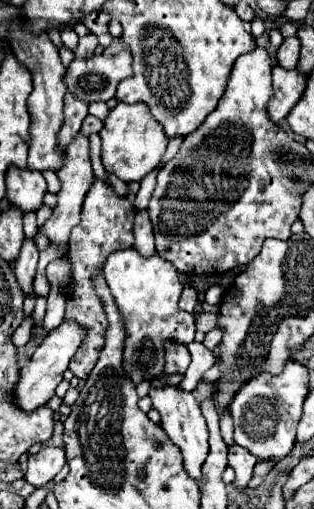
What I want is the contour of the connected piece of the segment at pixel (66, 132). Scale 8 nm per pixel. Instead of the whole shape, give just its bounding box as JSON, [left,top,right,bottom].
[59,92,87,148]

